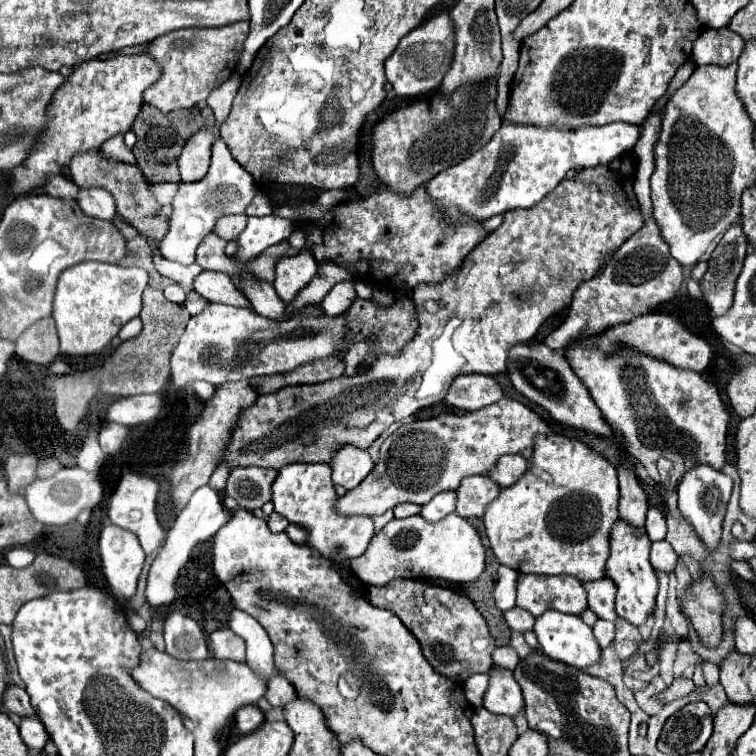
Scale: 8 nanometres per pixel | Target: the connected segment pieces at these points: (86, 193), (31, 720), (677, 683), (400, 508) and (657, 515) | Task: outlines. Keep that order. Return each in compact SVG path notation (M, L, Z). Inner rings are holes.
M81 189L77 195L79 207L83 213L95 219L115 219L117 209L115 209L115 199L109 191L105 189Z
M25 717L21 721L19 731L21 731L21 737L23 737L29 751L35 751L35 753L43 751L49 737L47 737L47 731L45 731L43 723L37 717Z
M675 677L675 681L671 683L671 687L667 691L663 691L663 695L659 695L659 699L663 699L667 703L667 701L673 701L677 697L689 695L693 689L695 689L695 685L693 685L691 679L687 679L687 677Z
M399 503L399 505L393 509L393 513L395 513L397 519L405 519L405 517L417 515L419 511L421 511L421 507L415 505L415 503Z
M651 507L649 513L647 513L647 535L651 541L659 541L659 539L665 539L665 533L667 533L667 525L665 525L665 517L659 509Z

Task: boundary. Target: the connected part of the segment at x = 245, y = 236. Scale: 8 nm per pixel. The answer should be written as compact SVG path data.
M275 215L267 217L249 217L247 227L237 235L239 249L233 261L251 261L259 257L267 247L285 241L293 231L293 221L281 219Z

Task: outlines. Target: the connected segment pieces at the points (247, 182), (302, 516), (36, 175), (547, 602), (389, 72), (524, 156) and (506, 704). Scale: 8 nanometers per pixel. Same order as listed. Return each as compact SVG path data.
M217 137L212 146L211 169L203 181L197 183L181 183L179 193L173 201L173 213L169 217L171 229L161 243L161 255L169 261L177 261L181 265L191 265L195 261L195 251L205 235L209 235L223 215L245 213L245 207L257 193L257 185L253 177L233 159L227 143Z
M291 463L279 469L279 475L273 483L275 511L289 523L303 527L307 533L307 545L319 551L321 557L348 564L353 557L365 553L375 529L373 519L367 515L345 517L337 513L337 499L339 497L331 481L331 467L327 463Z
M117 53L113 59L95 59L77 65L49 105L49 123L41 141L35 145L23 165L9 171L11 191L15 195L23 195L35 187L43 187L45 177L51 173L61 173L75 153L99 149L103 141L115 133L129 131L143 105L143 89L157 81L157 77L159 65L155 65L155 61L151 61L151 57L145 53Z
M519 575L517 607L539 617L547 609L581 615L587 609L587 593L571 575Z
M439 13L407 33L391 57L385 61L385 77L393 85L399 97L417 97L433 91L441 85L443 75L451 67L451 57L455 49L455 29L447 13Z
M505 121L483 149L435 175L425 189L435 209L443 211L441 219L447 225L457 227L467 221L485 221L511 209L533 207L559 185L569 169L581 171L585 167L607 165L621 153L631 151L638 139L639 127L621 121L601 127L587 125L573 131L555 125L539 127Z
M493 667L489 671L489 689L485 693L483 707L495 715L515 717L523 709L523 693L513 673L501 667Z

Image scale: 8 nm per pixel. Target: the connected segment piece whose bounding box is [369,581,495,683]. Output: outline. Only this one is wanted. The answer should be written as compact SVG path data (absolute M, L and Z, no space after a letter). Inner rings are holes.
M391 581L391 585L385 587L369 587L369 601L375 607L393 611L417 637L425 659L447 679L463 683L473 673L487 673L493 667L491 653L495 641L489 633L487 621L469 597L427 581Z

